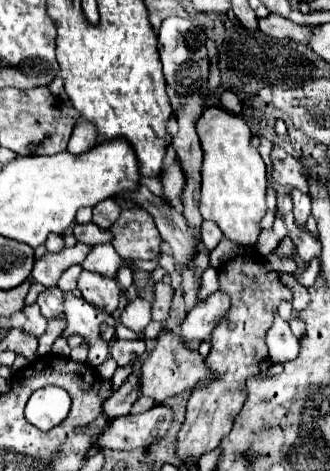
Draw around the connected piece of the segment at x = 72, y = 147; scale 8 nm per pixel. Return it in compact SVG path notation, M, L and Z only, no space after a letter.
M81 120L73 128L67 152L73 152L73 156L77 156L77 154L83 154L83 152L89 152L95 146L97 146L97 128L91 122Z

